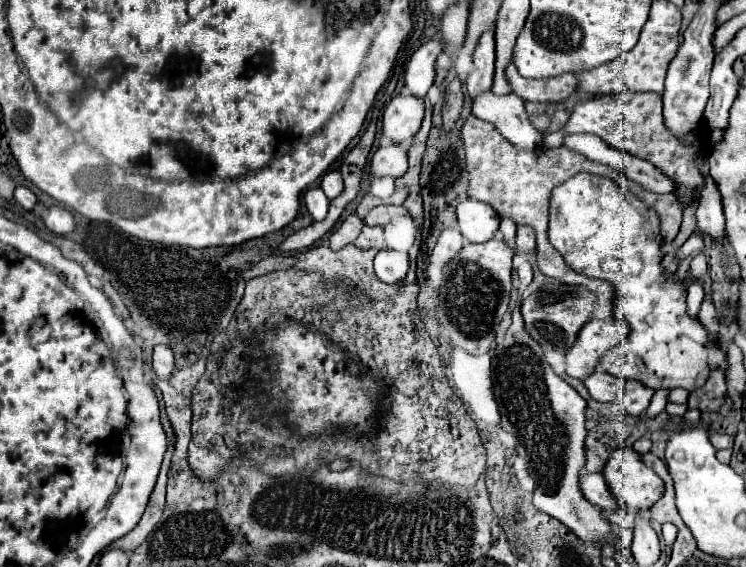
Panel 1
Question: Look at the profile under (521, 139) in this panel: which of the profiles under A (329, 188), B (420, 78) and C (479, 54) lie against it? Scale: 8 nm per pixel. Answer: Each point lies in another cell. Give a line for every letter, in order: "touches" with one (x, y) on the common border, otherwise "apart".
A: apart
B: apart
C: touches (480, 93)

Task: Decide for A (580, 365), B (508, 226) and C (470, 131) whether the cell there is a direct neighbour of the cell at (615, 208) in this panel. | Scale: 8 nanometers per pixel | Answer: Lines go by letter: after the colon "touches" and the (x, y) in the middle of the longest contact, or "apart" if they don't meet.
A: touches (621, 342)
B: apart
C: touches (562, 253)

